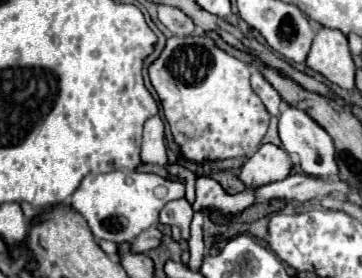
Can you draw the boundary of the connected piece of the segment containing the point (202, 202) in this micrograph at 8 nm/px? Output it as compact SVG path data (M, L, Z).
M196 177L196 201L194 209L216 209L224 215L238 215L256 203L254 191L228 193L216 179L212 177Z

